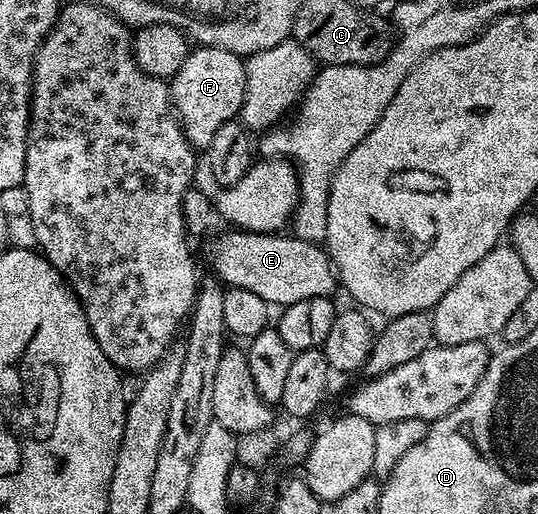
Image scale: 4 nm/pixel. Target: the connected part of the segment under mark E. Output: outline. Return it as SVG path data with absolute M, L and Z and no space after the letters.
M227 230L231 232L227 232L223 237L220 238L219 241L216 242L215 245L211 248L211 264L215 267L214 275L219 277L222 280L222 283L227 286L237 287L237 288L245 288L252 292L253 294L257 294L261 297L262 300L267 301L268 305L275 306L275 304L279 304L278 306L286 306L292 304L293 302L301 302L305 298L309 298L310 296L326 296L330 297L332 295L331 291L334 288L337 288L337 277L331 267L330 259L319 244L310 244L308 240L300 240L298 236L294 234L288 234L288 236L283 236L284 234L264 234L261 232L245 232L242 230Z

